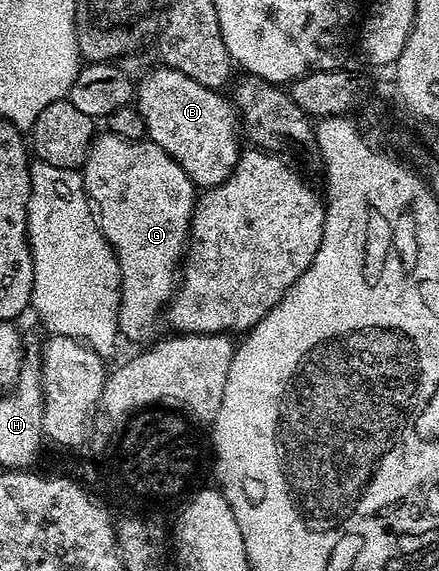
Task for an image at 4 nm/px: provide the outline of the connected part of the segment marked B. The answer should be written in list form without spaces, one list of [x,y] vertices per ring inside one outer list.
[[[160,65],[160,70],[151,70],[137,82],[137,109],[144,118],[146,137],[168,154],[191,177],[199,188],[210,188],[221,184],[233,172],[239,160],[241,145],[241,119],[230,97],[222,98],[218,89],[205,87],[197,80],[190,79],[173,67]]]

